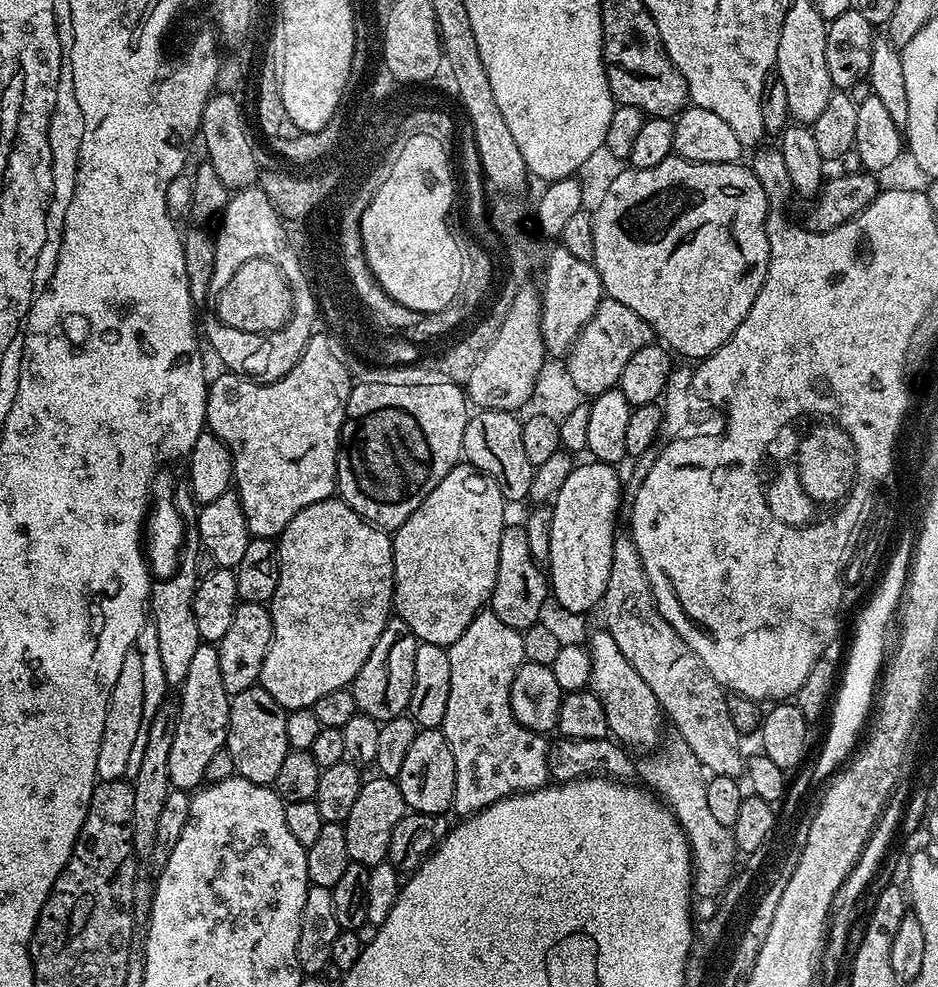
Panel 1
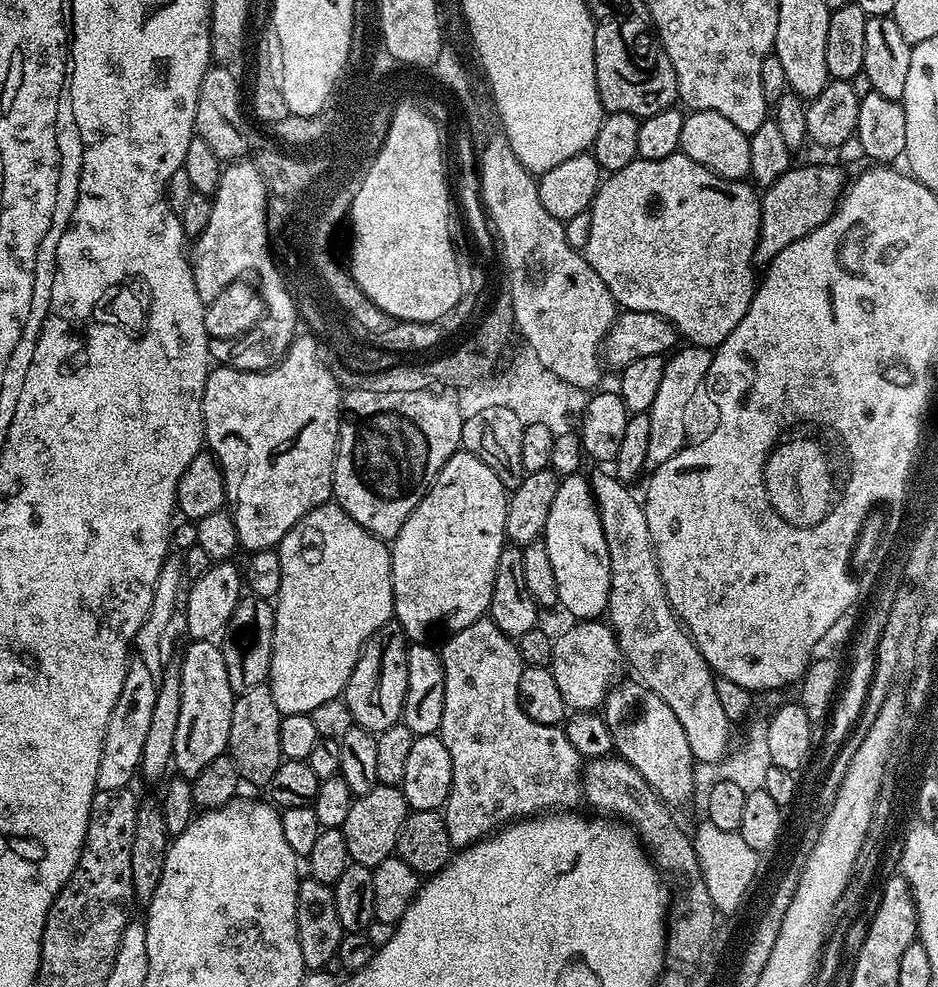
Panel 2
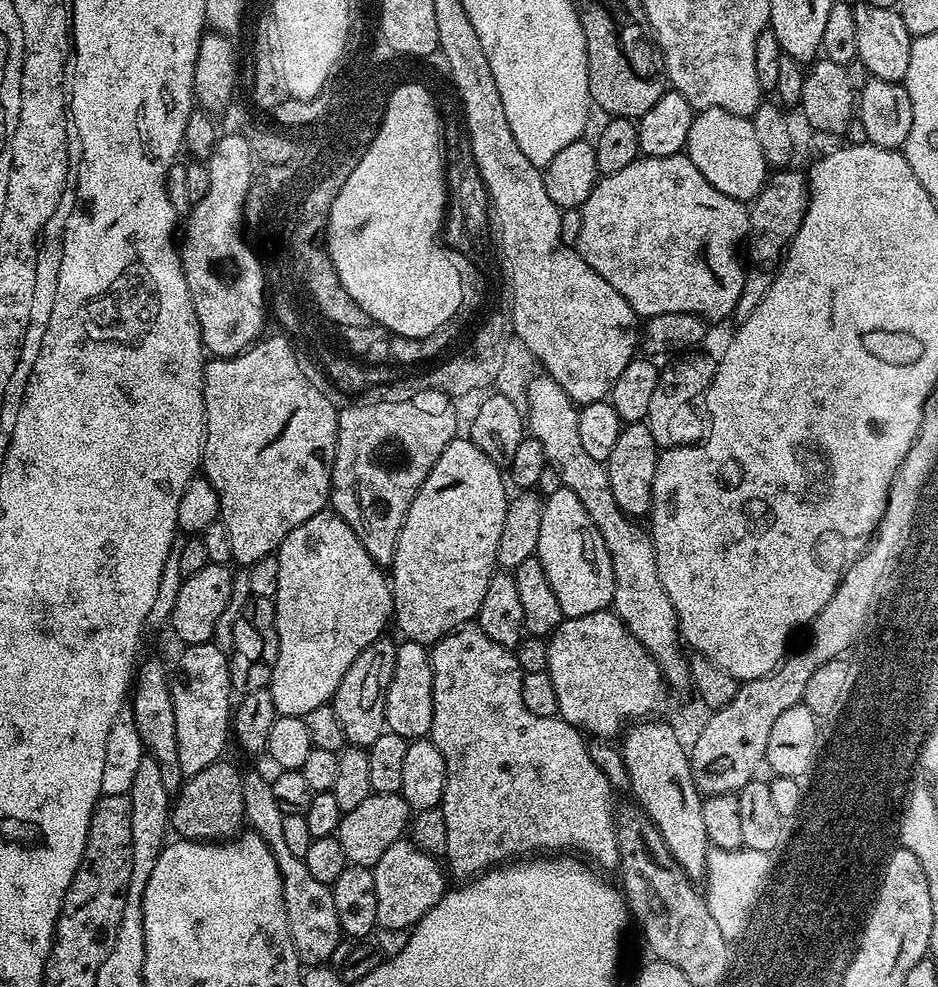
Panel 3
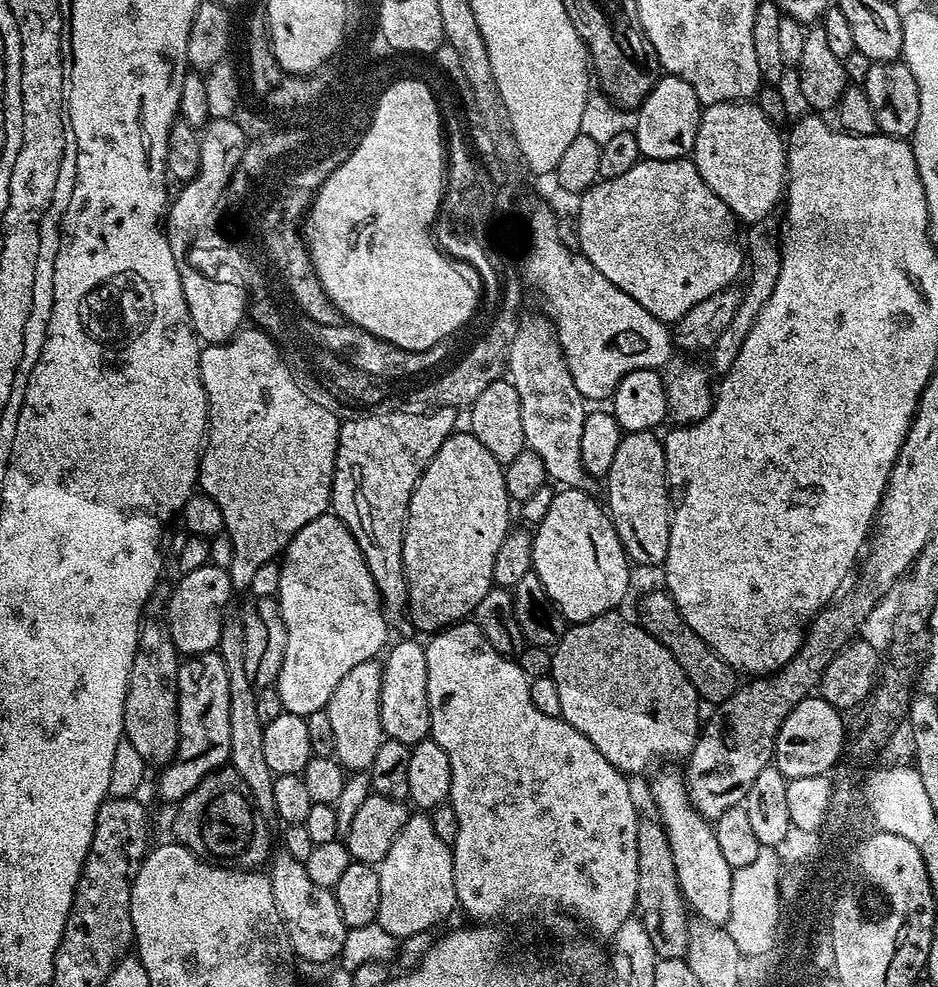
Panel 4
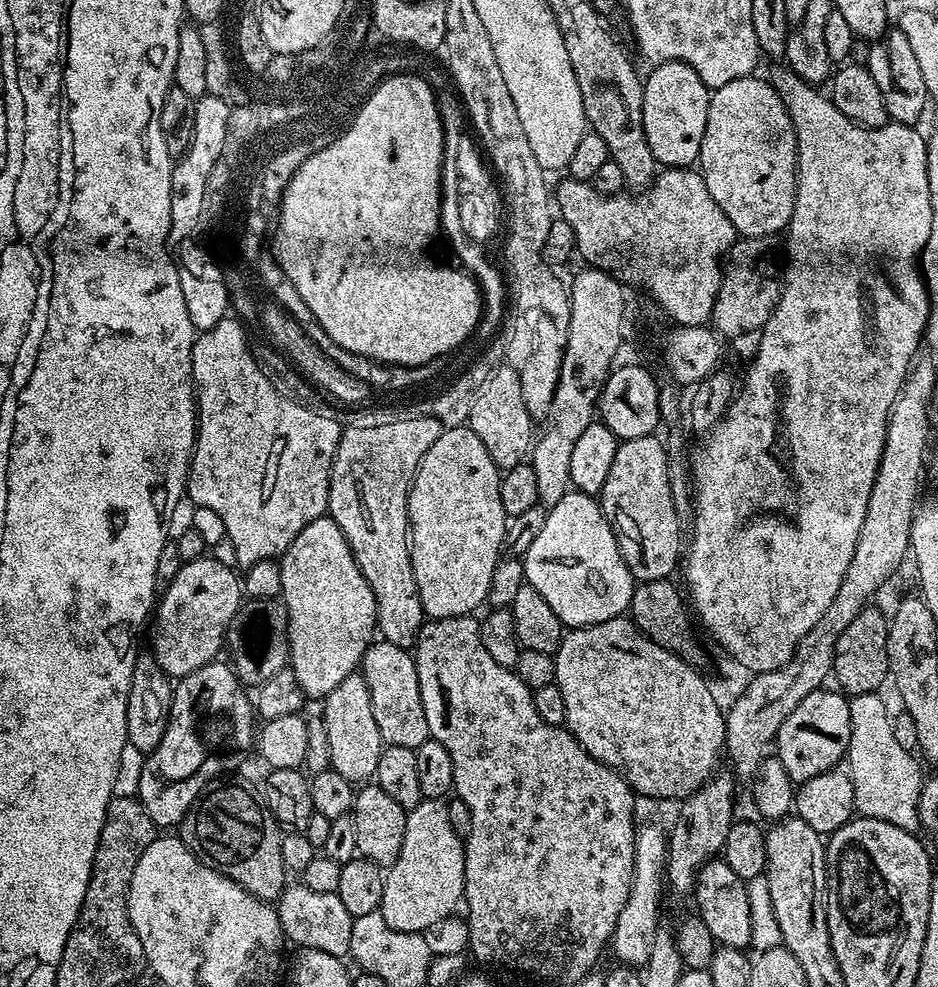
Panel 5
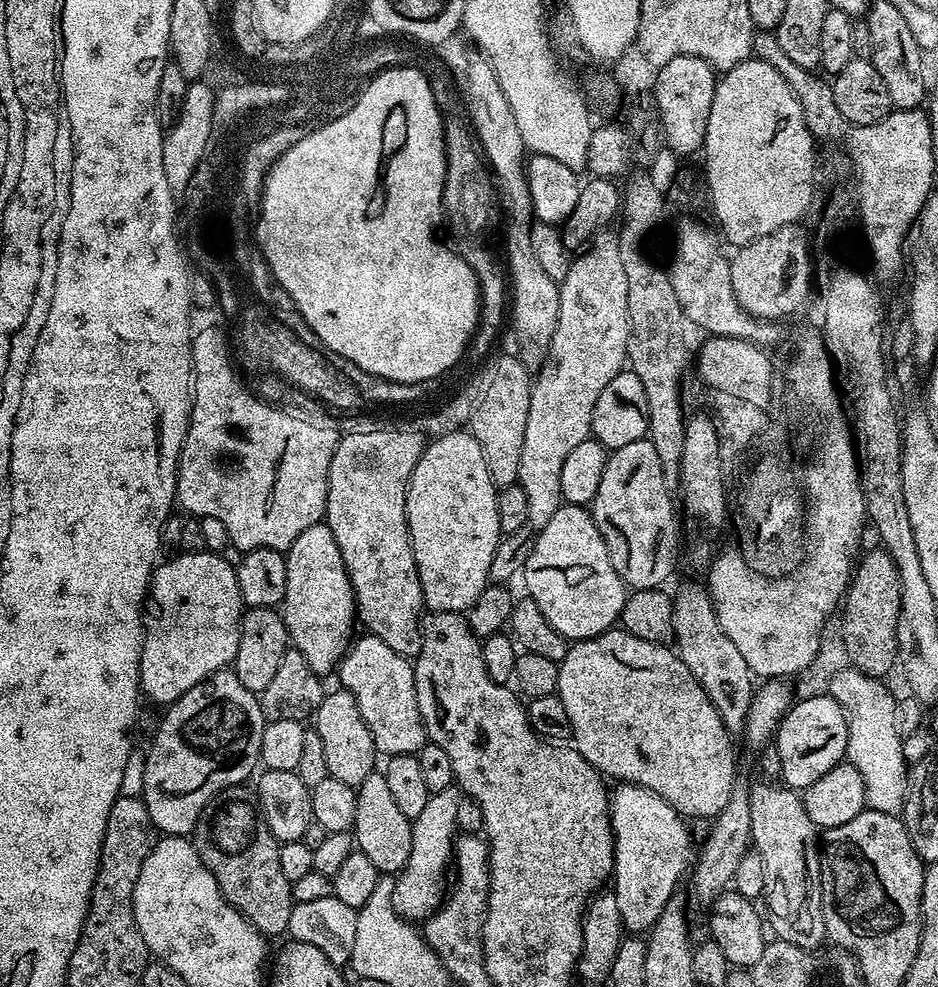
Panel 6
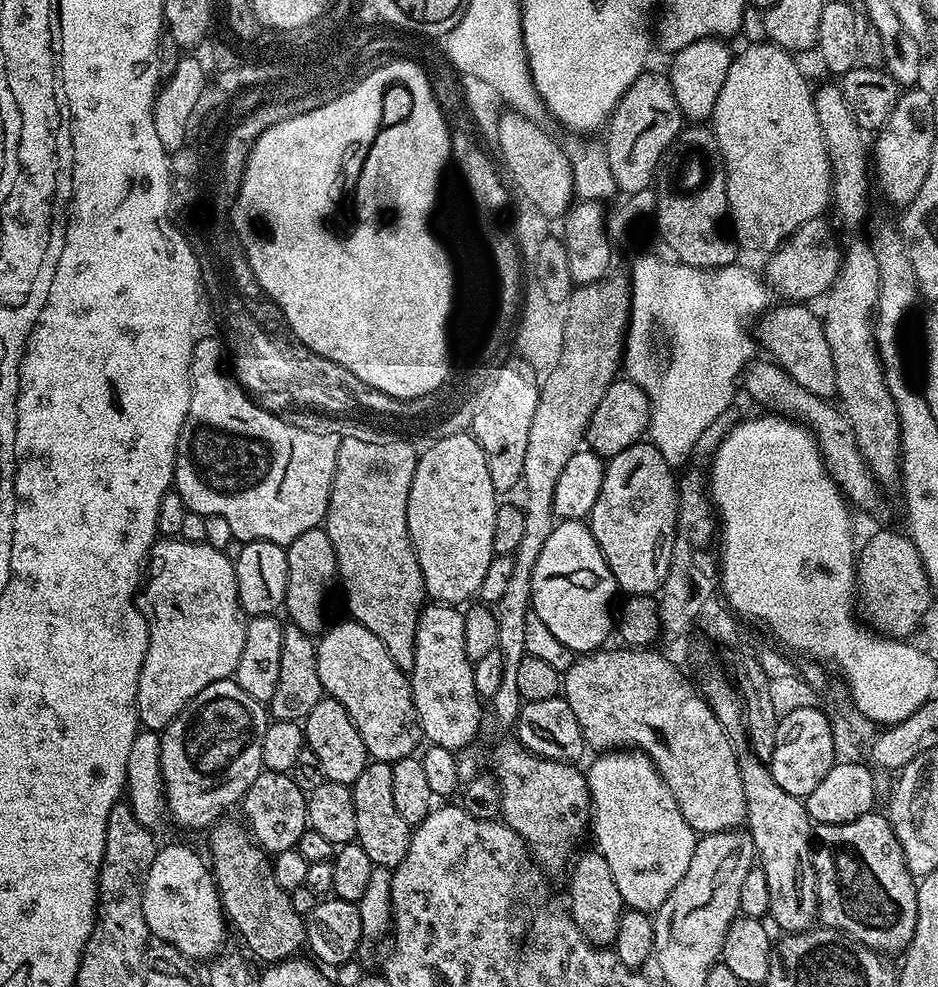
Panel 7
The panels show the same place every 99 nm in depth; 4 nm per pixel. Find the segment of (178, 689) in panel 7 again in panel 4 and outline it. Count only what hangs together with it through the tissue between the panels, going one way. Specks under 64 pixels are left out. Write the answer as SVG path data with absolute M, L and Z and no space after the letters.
M212 563L185 572L179 578L181 580L171 589L166 609L168 632L172 635L169 636L170 643L185 657L201 656L219 645L224 610L229 607L231 600L228 599L234 595L232 580L228 577L227 568L219 568Z

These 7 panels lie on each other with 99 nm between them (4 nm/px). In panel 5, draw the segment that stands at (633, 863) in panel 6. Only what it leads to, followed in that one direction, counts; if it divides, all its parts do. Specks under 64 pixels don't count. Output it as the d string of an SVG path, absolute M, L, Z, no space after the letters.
M641 827L639 831L636 833L636 845L634 846L634 878L632 879L632 885L630 886L630 894L626 898L626 906L622 906L622 914L618 914L618 922L614 926L614 934L612 935L612 939L610 941L610 952L613 952L614 955L617 956L619 963L621 965L627 966L633 970L640 970L645 967L648 963L648 959L650 958L650 950L654 950L654 942L661 935L660 932L660 884L662 888L662 877L666 872L666 865L668 863L668 841L666 839L666 832L664 832L660 828L644 828Z

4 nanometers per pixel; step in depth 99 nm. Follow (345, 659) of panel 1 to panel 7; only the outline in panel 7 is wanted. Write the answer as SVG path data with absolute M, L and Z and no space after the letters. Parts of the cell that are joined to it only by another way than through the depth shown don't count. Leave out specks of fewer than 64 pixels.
M319 527L306 530L306 534L298 534L298 538L294 538L294 542L287 545L287 549L288 585L284 599L284 608L286 613L288 612L287 619L298 625L303 632L319 633L325 627L324 592L330 591L332 584L334 588L334 581L338 576L334 546L330 542L327 531Z

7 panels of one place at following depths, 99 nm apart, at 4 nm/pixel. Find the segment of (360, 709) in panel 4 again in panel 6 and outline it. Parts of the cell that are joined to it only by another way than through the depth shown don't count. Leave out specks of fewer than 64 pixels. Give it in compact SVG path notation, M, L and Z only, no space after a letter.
M343 690L335 691L329 691L318 706L314 727L318 738L322 738L322 751L326 754L328 775L357 789L363 786L366 778L377 767L378 753L374 738L362 718L362 710L358 710L358 702L354 702L354 694Z

